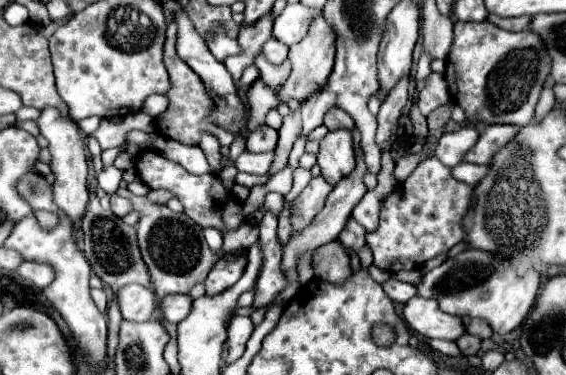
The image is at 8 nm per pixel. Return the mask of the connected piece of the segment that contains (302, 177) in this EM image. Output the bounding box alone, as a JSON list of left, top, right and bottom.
[287,168,311,202]

